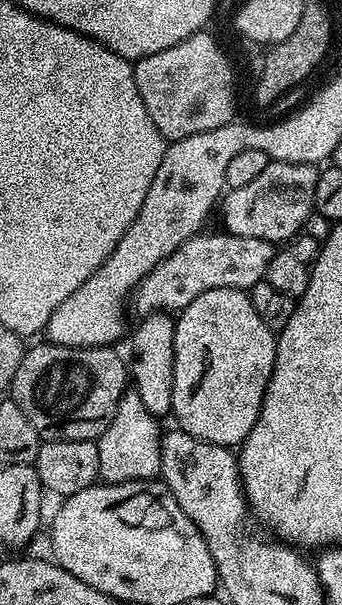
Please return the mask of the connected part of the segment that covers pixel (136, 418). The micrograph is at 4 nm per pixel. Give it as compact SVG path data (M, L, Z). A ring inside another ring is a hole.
M134 389L126 390L119 401L119 409L115 409L115 417L111 417L111 425L95 440L99 449L99 476L107 483L126 483L127 481L143 481L157 479L161 474L161 437L158 416L153 415L143 401L139 401L139 393Z

